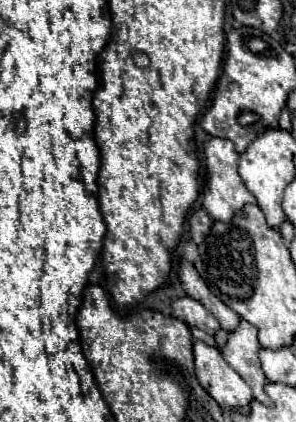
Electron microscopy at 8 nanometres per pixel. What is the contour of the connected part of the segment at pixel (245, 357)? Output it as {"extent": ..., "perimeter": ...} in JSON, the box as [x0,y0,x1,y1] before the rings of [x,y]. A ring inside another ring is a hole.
{"extent":[221,320,271,406],"perimeter":[[[241,320],[241,328],[237,328],[237,332],[229,334],[229,340],[223,346],[221,354],[223,354],[225,362],[251,386],[255,400],[259,400],[265,406],[271,406],[271,400],[263,390],[267,380],[261,370],[257,352],[259,352],[257,328],[253,328],[249,322]]]}

